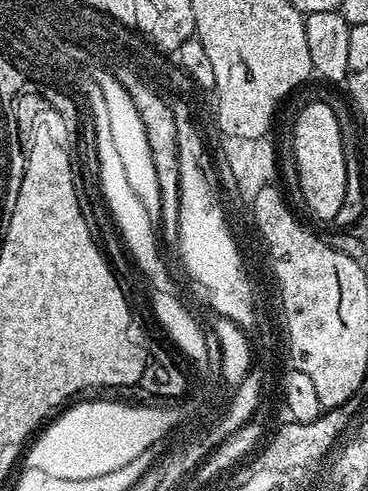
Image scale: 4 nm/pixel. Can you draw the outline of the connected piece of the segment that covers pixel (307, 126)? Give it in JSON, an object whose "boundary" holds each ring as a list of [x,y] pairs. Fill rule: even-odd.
{"boundary":[[[312,100],[296,116],[292,124],[292,160],[296,163],[296,180],[300,183],[300,196],[304,204],[320,220],[335,221],[342,198],[346,195],[346,137],[338,126],[331,103],[325,100]]]}

